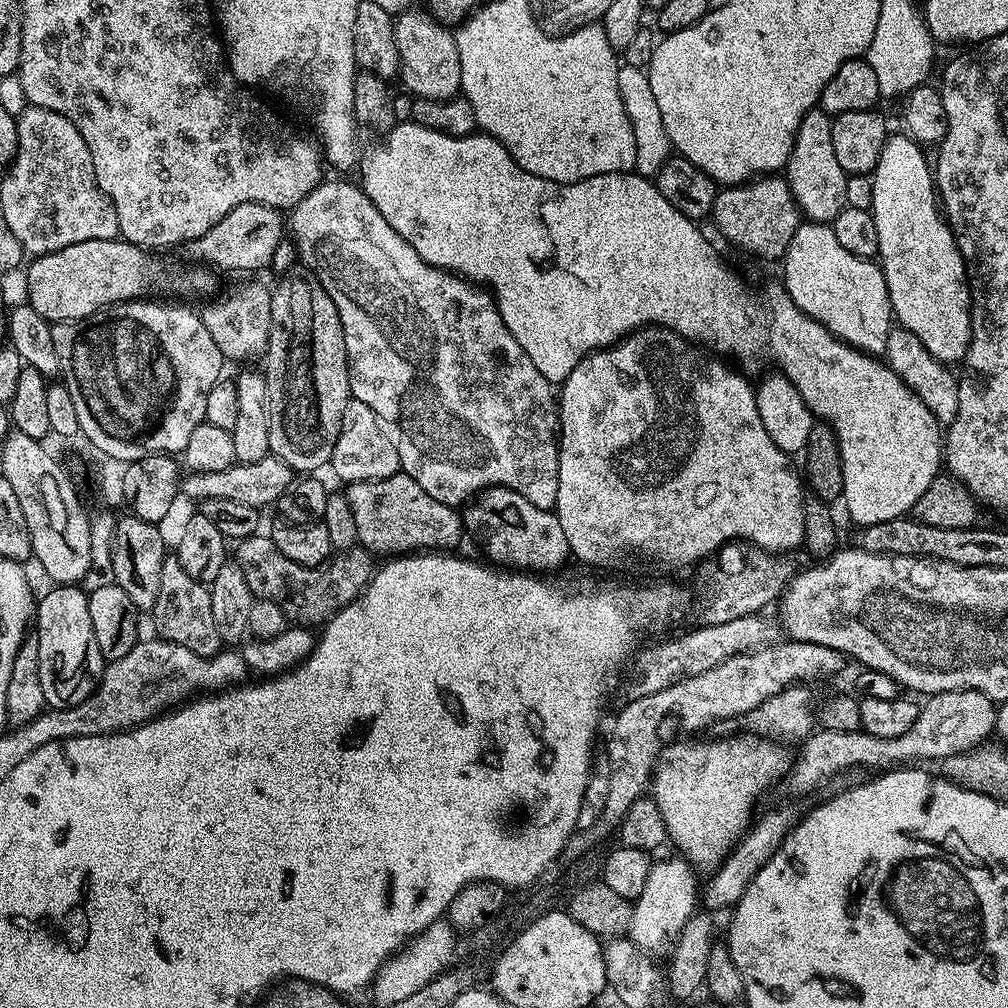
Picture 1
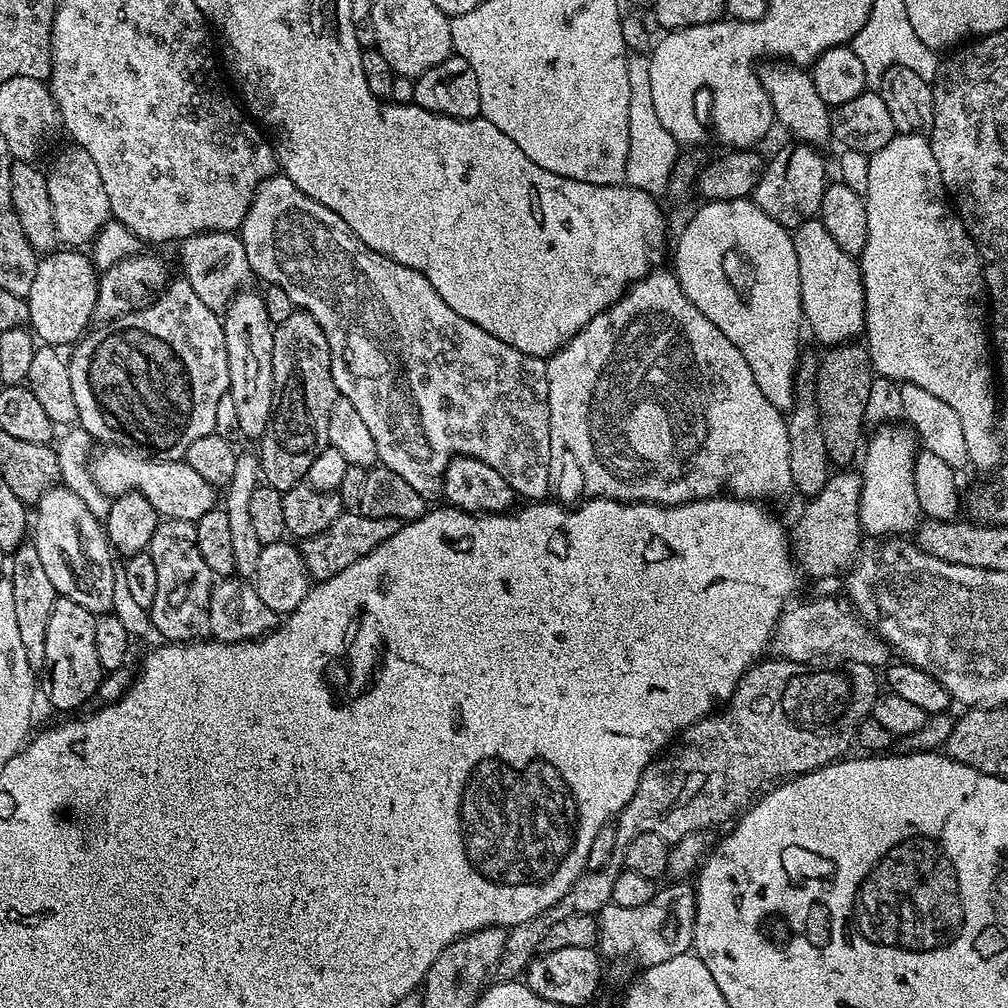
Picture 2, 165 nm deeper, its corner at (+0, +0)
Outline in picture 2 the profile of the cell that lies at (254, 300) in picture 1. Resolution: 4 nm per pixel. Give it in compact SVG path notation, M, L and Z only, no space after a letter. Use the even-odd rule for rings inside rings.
M200 232L196 236L187 236L179 245L180 260L184 263L183 275L194 286L194 294L206 302L206 306L217 310L227 309L228 303L235 298L236 293L245 287L247 280L253 279L252 267L246 258L246 250L236 232Z

